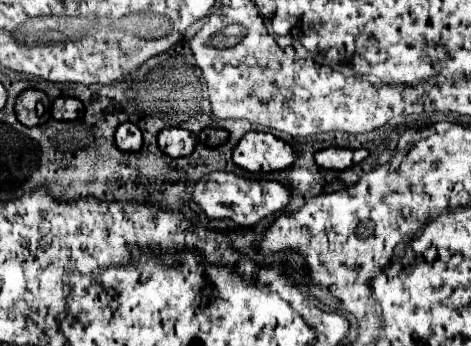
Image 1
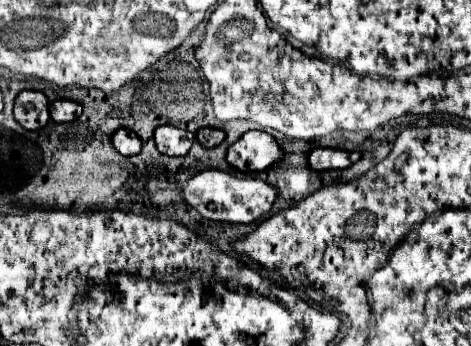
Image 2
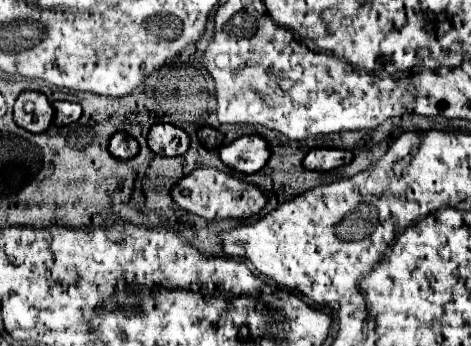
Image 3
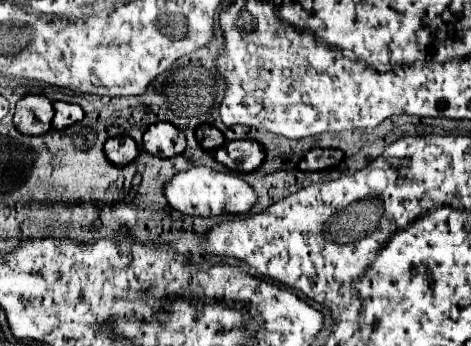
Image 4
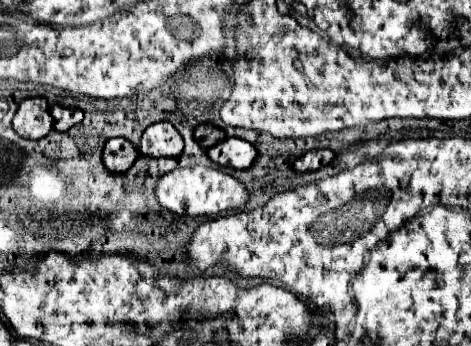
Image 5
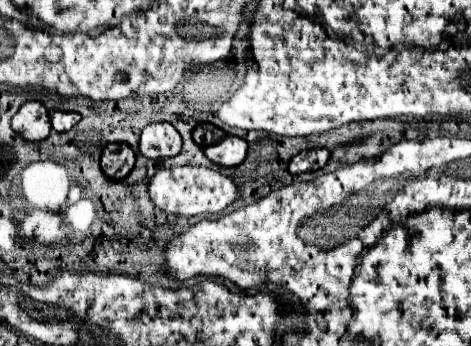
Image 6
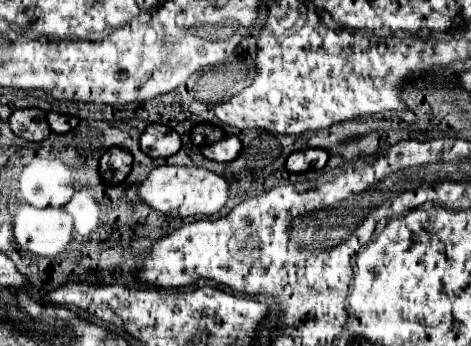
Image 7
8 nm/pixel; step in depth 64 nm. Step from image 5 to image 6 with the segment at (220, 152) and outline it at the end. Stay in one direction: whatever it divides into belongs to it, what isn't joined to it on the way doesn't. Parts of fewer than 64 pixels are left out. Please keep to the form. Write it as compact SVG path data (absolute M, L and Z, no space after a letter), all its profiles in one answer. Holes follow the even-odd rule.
M226 136L218 144L212 144L204 150L208 160L220 166L240 166L248 154L248 142L238 136Z

